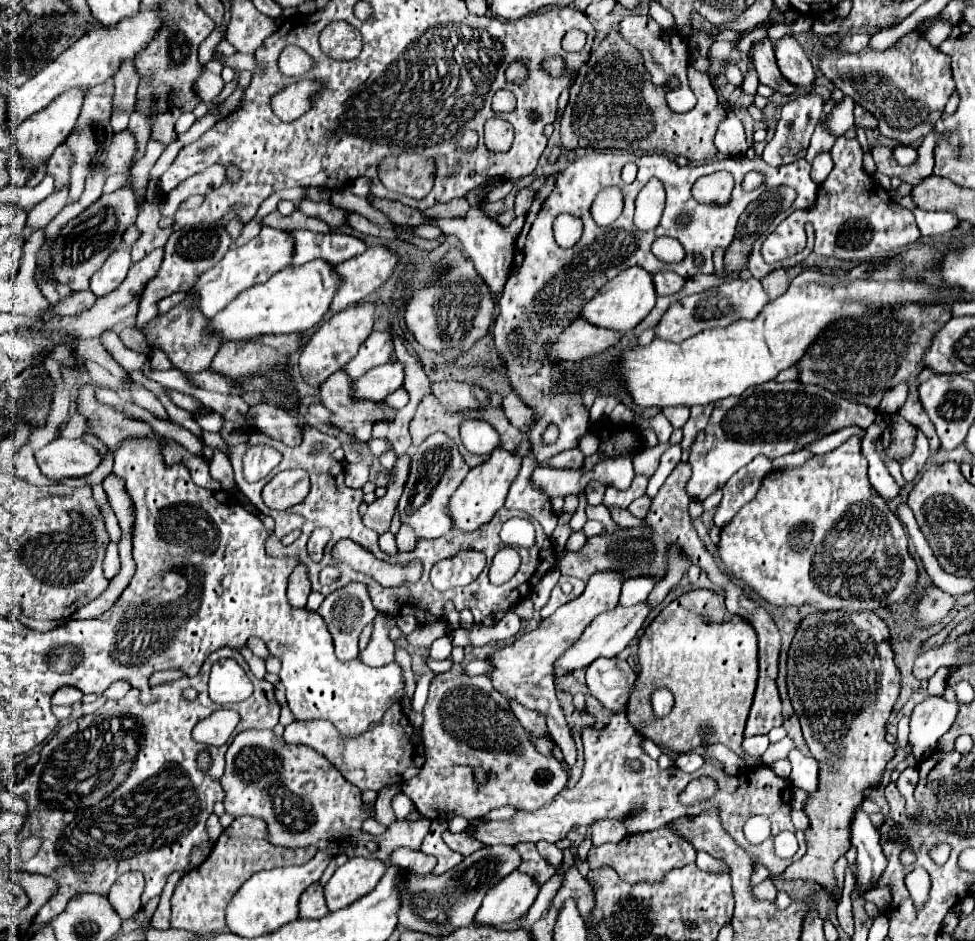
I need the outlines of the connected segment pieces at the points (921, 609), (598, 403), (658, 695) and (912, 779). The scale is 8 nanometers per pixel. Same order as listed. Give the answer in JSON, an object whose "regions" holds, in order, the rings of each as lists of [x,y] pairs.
{"regions":[[[[932,588],[918,604],[918,616],[920,616],[920,626],[932,626],[938,620],[942,620],[950,608],[954,606],[954,598],[940,588]]],[[[608,394],[608,396],[598,396],[598,398],[594,400],[592,408],[590,408],[590,418],[596,422],[596,420],[608,416],[608,414],[614,410],[616,404],[618,404],[618,398],[616,398],[616,396],[610,396],[610,394]]],[[[656,690],[652,694],[652,706],[656,716],[666,716],[672,710],[672,704],[674,704],[674,698],[668,690]]],[[[906,768],[900,778],[896,780],[896,786],[900,790],[900,794],[904,798],[912,798],[912,792],[914,792],[914,786],[918,782],[918,770],[916,768]]]]}

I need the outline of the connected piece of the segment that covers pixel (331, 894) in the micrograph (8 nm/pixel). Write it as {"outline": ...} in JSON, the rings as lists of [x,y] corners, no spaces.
{"outline":[[[350,858],[324,886],[328,908],[332,912],[346,908],[354,900],[372,892],[384,872],[386,864],[378,858]]]}

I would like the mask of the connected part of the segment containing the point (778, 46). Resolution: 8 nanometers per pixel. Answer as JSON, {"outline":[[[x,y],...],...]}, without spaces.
{"outline":[[[784,34],[774,44],[774,54],[776,54],[776,64],[788,82],[800,86],[810,86],[814,82],[812,62],[804,54],[802,46],[792,38],[792,34]]]}

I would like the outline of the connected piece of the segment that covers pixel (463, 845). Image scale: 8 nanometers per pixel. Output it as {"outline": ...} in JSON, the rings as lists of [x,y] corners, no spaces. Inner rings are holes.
{"outline":[[[474,818],[474,820],[470,822],[470,826],[468,826],[464,832],[460,832],[460,834],[444,832],[444,842],[446,842],[452,850],[460,852],[462,856],[470,856],[474,850],[478,850],[478,848],[482,846],[482,842],[478,842],[478,840],[474,838],[474,830],[476,830],[480,824],[486,824],[486,820],[484,820],[484,818]]]}

